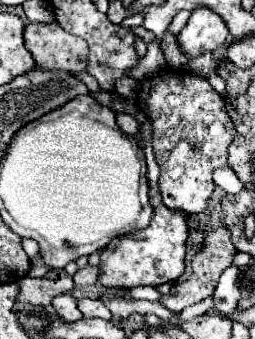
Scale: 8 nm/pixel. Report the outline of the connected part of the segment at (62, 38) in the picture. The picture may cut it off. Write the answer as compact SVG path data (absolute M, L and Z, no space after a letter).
M57 22L29 24L25 28L25 46L35 64L43 70L67 70L71 74L87 66L87 42L65 32Z

